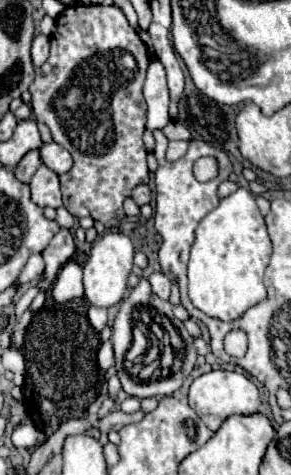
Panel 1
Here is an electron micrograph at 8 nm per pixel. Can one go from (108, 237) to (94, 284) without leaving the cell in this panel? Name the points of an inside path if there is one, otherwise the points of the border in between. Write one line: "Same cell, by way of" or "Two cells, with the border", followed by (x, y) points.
Same cell, by way of (100, 285)

